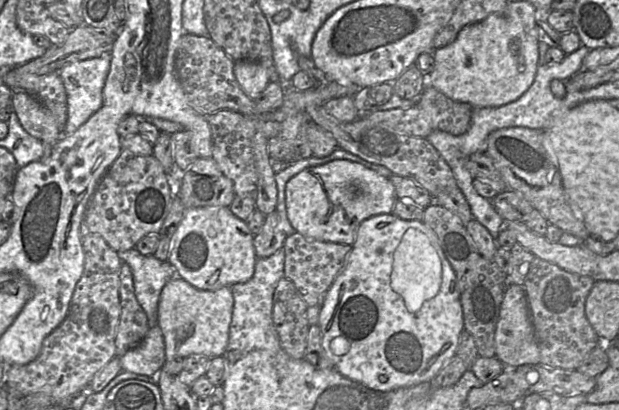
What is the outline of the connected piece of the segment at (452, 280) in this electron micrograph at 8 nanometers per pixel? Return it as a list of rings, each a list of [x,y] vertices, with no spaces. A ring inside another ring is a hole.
[[[393,213],[381,214],[364,220],[358,228],[355,242],[344,267],[337,275],[320,305],[318,325],[321,329],[322,346],[328,358],[333,362],[334,368],[343,376],[373,390],[383,392],[431,382],[449,360],[456,355],[460,335],[465,330],[456,275],[435,232],[427,227],[422,220],[404,220]]]

